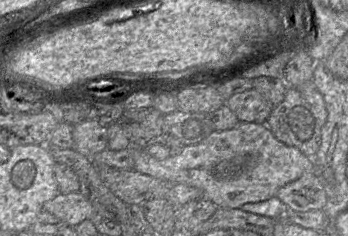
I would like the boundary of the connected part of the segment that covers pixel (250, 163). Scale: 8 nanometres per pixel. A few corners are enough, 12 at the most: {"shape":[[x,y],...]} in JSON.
{"shape":[[239,121],[133,170],[218,208],[275,197],[315,169],[266,124]]}

